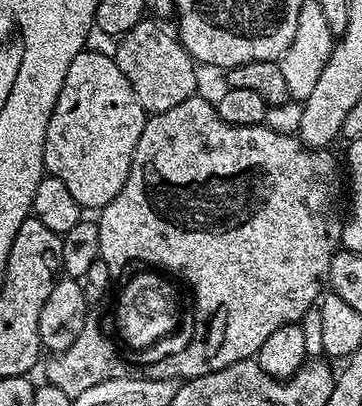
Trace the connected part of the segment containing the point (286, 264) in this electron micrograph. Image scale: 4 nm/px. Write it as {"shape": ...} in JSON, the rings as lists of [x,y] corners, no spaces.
{"shape":[[[200,94],[192,95],[187,101],[179,101],[179,105],[175,105],[175,109],[167,109],[163,113],[158,115],[149,115],[145,120],[143,125],[143,133],[139,133],[139,145],[135,145],[135,153],[133,154],[133,160],[131,161],[131,169],[127,173],[127,181],[123,185],[123,189],[119,189],[119,193],[114,199],[111,200],[109,204],[105,207],[100,208],[99,215],[101,219],[96,220],[97,228],[99,229],[99,257],[107,265],[107,269],[111,273],[117,273],[124,269],[128,263],[133,263],[138,259],[141,263],[154,263],[157,267],[166,267],[169,271],[174,271],[177,275],[182,275],[183,278],[189,282],[188,290],[191,292],[191,323],[193,319],[193,336],[189,339],[189,344],[186,345],[182,351],[177,351],[174,355],[165,355],[162,359],[157,359],[154,363],[149,363],[143,371],[144,378],[154,379],[155,381],[167,381],[168,379],[174,381],[184,381],[186,379],[198,379],[203,377],[207,371],[218,371],[223,369],[229,363],[234,362],[235,355],[232,355],[229,351],[221,351],[225,347],[225,338],[229,335],[229,323],[234,323],[241,331],[253,331],[254,344],[259,345],[266,337],[269,336],[270,331],[279,329],[280,327],[286,325],[297,325],[300,324],[301,319],[304,314],[307,313],[307,309],[311,308],[314,304],[318,302],[319,296],[322,294],[321,283],[323,287],[323,280],[329,274],[329,266],[333,260],[333,255],[341,247],[341,228],[343,226],[343,207],[340,207],[337,202],[341,199],[341,183],[343,187],[343,175],[337,172],[337,163],[333,160],[332,150],[329,149],[313,149],[306,147],[304,143],[301,142],[300,138],[294,137],[292,134],[284,135],[281,131],[276,131],[275,128],[269,127],[270,125],[262,125],[259,127],[248,127],[247,125],[231,125],[230,123],[224,123],[219,117],[216,106],[212,102],[209,103],[205,99],[201,99]]]}

